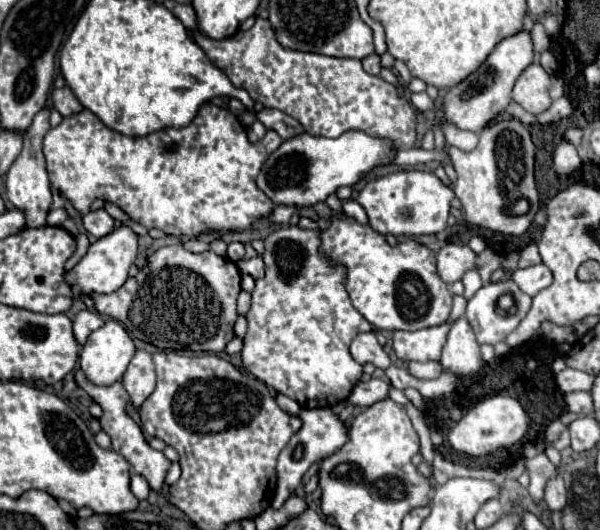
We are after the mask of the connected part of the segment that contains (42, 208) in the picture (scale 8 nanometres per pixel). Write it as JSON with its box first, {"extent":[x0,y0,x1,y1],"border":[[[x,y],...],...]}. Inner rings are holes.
{"extent":[5,108,51,228],"border":[[[43,108],[39,114],[35,114],[31,126],[25,132],[23,150],[21,150],[19,158],[13,162],[13,166],[9,168],[7,180],[5,180],[9,202],[25,214],[29,228],[43,226],[47,212],[49,212],[49,206],[51,206],[51,186],[49,186],[49,176],[47,176],[47,168],[45,168],[45,156],[43,156],[43,150],[41,150],[43,136],[51,128],[49,126],[49,114],[51,114],[51,108]]]}

